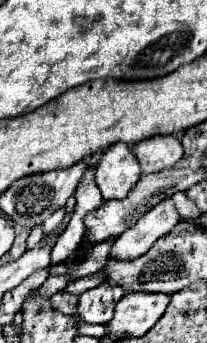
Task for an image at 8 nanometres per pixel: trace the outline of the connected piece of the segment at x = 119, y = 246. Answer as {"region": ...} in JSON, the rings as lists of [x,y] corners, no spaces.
{"region":[[[170,198],[156,204],[152,210],[148,210],[130,230],[122,232],[110,252],[108,258],[114,260],[134,260],[150,250],[150,246],[164,234],[168,234],[176,224],[180,216],[172,204]]]}

